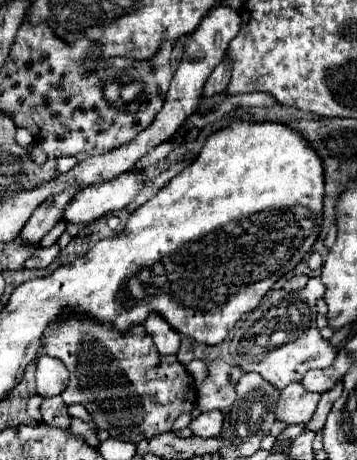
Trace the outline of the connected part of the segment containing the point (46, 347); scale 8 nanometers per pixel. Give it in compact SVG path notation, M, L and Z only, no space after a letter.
M64 316L64 320L46 328L42 354L62 360L70 372L68 388L60 394L64 402L68 406L76 402L86 406L96 426L112 438L136 444L144 438L170 432L180 414L196 408L194 378L176 356L158 356L144 326L120 334L90 318Z

